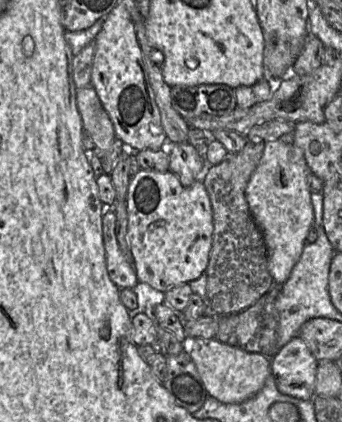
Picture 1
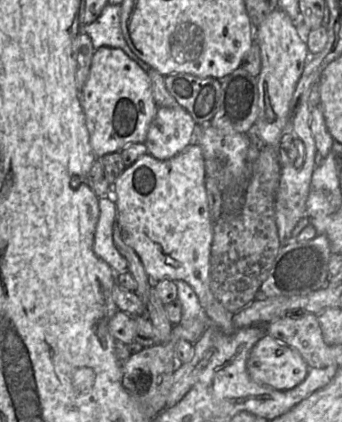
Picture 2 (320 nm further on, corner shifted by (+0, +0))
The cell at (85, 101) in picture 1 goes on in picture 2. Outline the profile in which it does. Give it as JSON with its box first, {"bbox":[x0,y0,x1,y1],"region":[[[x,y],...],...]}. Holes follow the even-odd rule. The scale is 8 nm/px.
{"bbox":[111,144,236,335],"region":[[[197,144],[168,160],[142,155],[115,180],[111,188],[117,210],[117,223],[124,242],[140,258],[150,281],[183,280],[198,296],[207,316],[225,335],[236,331],[234,314],[210,290],[214,219],[210,213],[206,187],[205,160]]]}

